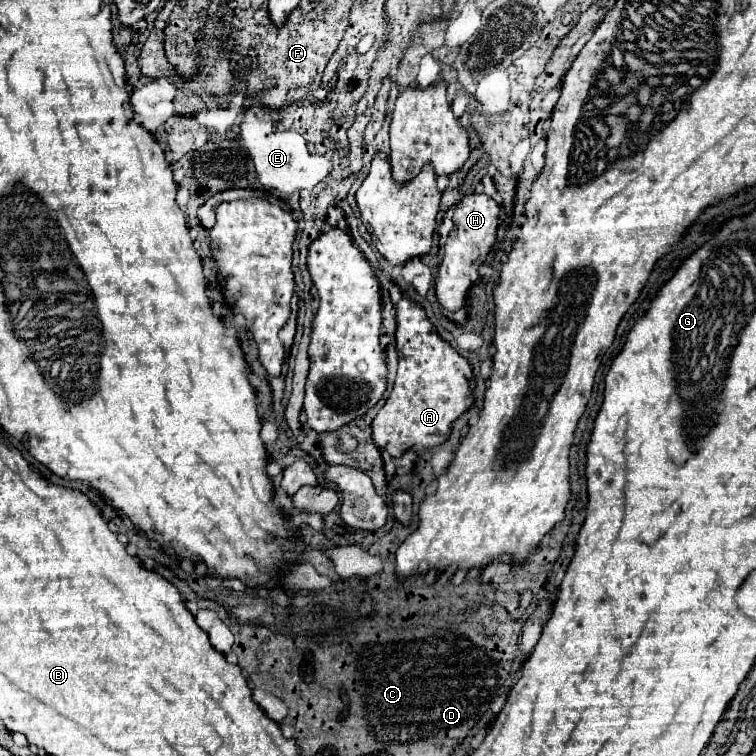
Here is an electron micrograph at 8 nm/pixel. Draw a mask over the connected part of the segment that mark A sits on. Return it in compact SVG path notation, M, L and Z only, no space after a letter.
M407 297L397 303L397 353L399 369L393 391L371 423L373 443L387 449L391 457L401 457L409 449L423 451L443 443L453 421L473 405L473 371L469 361L439 337L425 309Z

